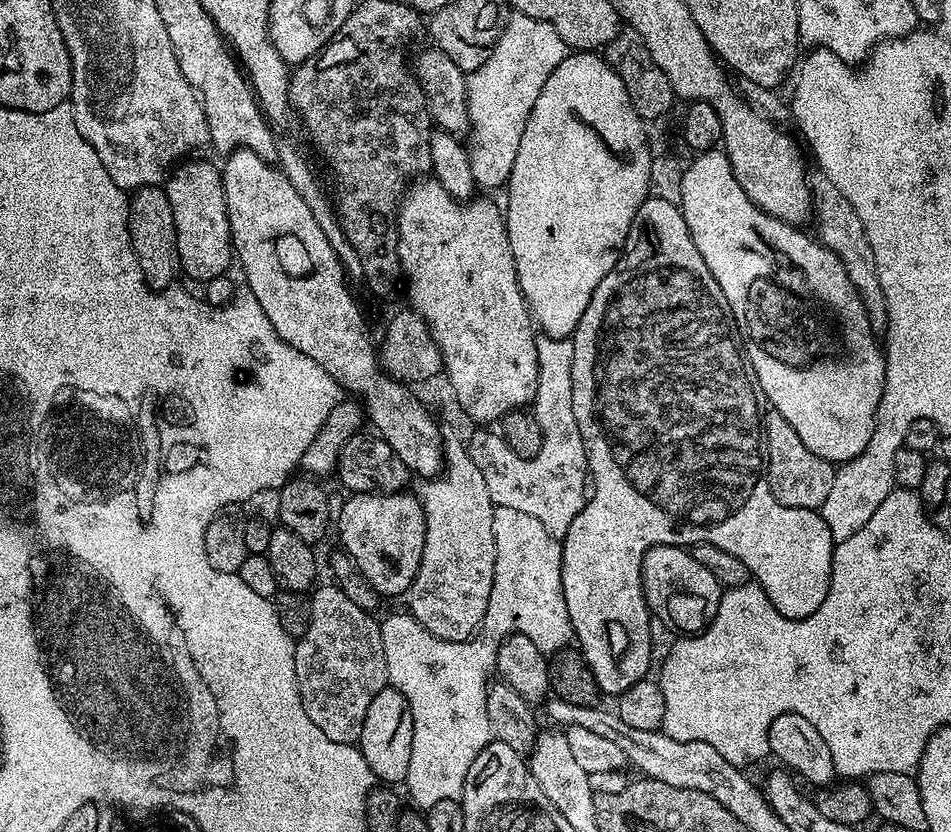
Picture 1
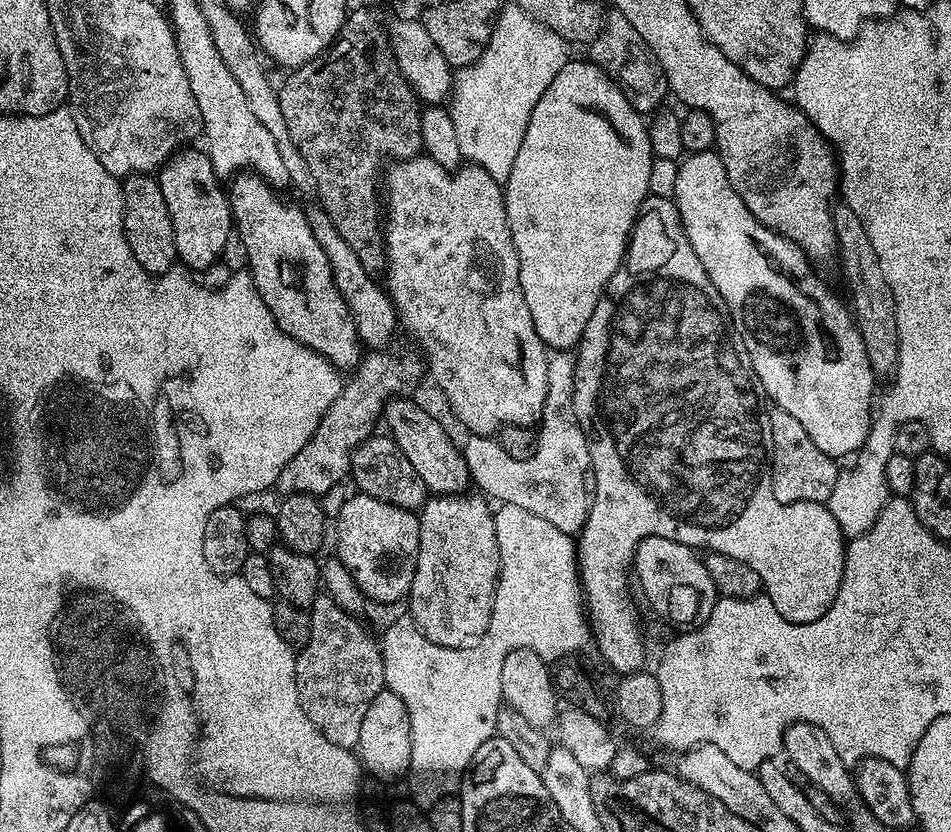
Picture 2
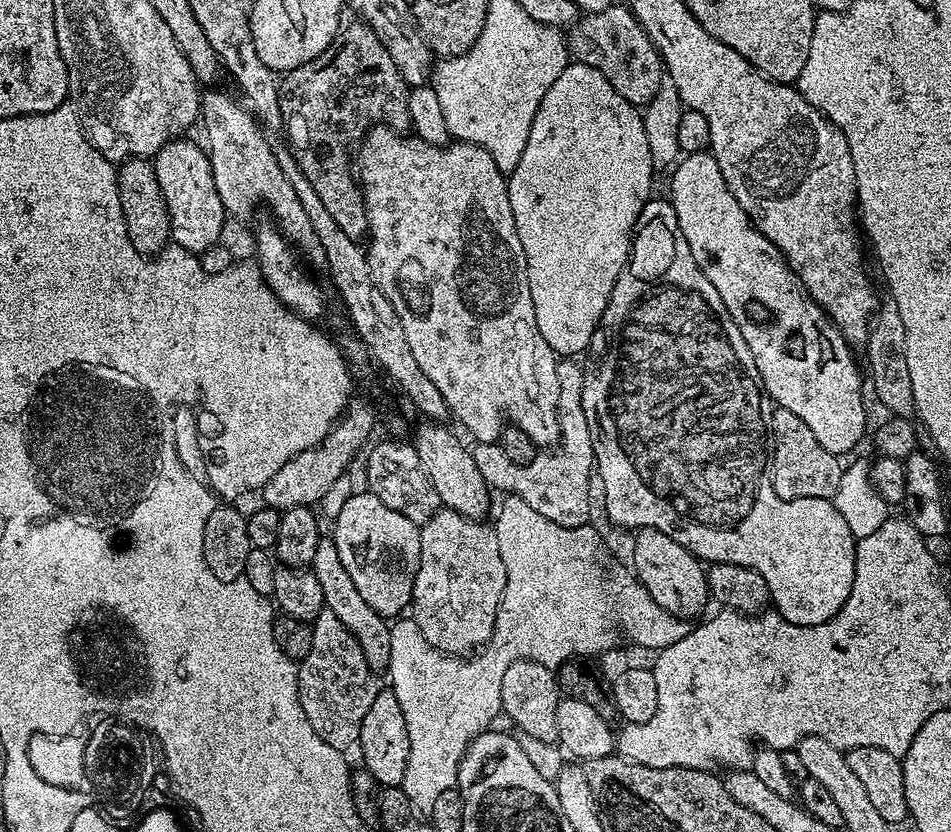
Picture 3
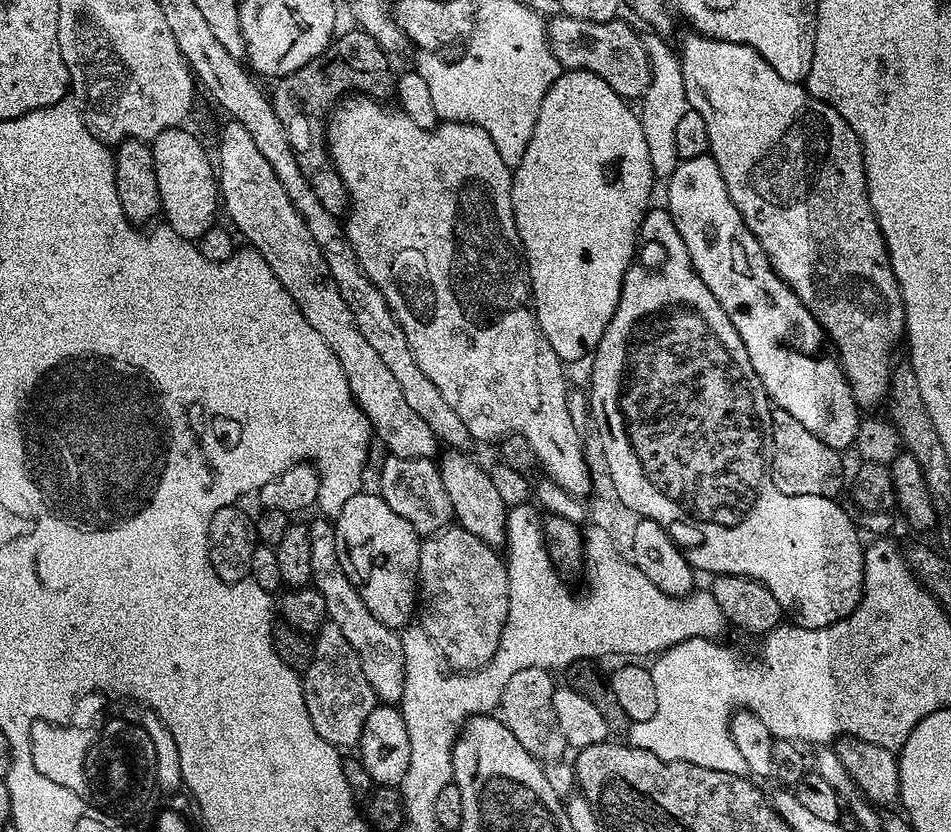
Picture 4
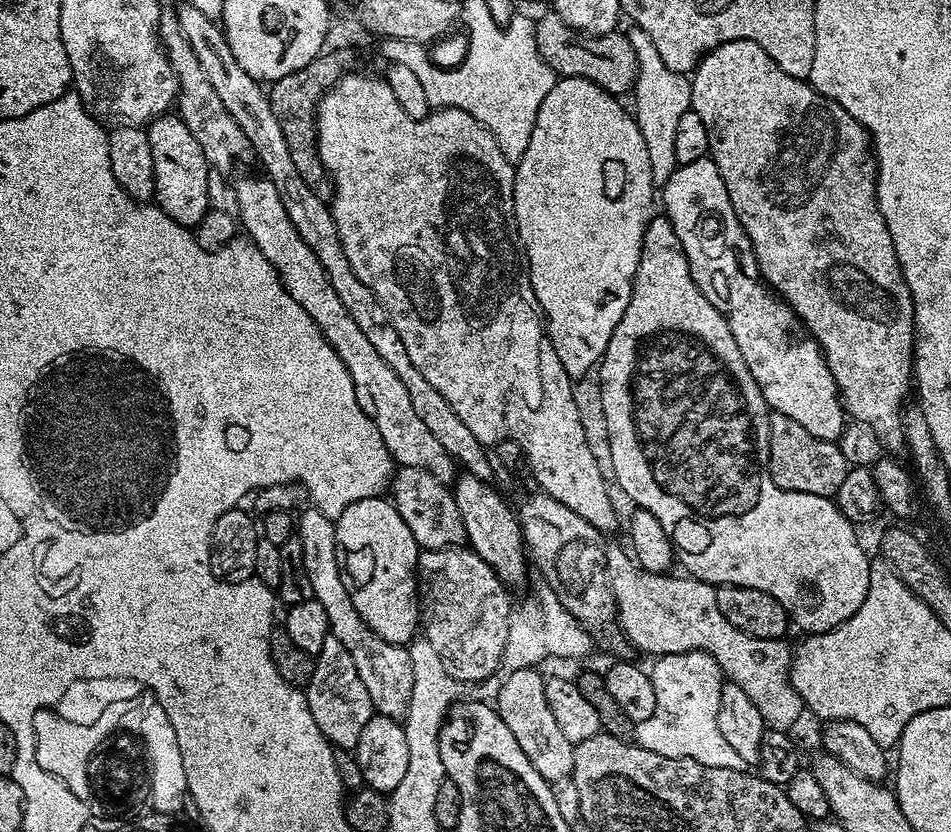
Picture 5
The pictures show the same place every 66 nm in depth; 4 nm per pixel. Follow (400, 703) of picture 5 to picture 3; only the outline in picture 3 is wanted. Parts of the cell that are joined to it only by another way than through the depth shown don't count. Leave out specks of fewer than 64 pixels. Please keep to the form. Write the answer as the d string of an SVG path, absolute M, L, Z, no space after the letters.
M322 538L318 542L318 550L314 554L311 572L322 586L322 598L325 608L342 621L342 626L358 638L358 646L362 646L362 654L366 654L366 662L373 670L387 669L390 662L390 624L385 617L380 616L358 594L354 582L350 582L350 573L342 566L342 558L338 558L338 546L330 538Z

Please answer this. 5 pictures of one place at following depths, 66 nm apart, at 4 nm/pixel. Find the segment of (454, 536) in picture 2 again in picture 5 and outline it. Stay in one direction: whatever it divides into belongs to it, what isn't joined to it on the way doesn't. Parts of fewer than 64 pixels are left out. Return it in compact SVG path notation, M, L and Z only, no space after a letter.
M467 546L430 548L420 554L418 591L422 605L423 639L430 642L448 675L457 682L469 680L472 686L497 675L502 668L508 637L508 617L512 615L514 604L508 601L509 589L498 578L496 571L486 566L484 559Z

